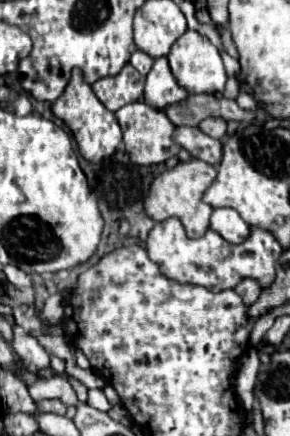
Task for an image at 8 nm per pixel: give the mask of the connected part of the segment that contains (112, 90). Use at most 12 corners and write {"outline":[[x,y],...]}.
{"outline":[[126,64],[92,84],[108,110],[142,96],[144,76]]}

